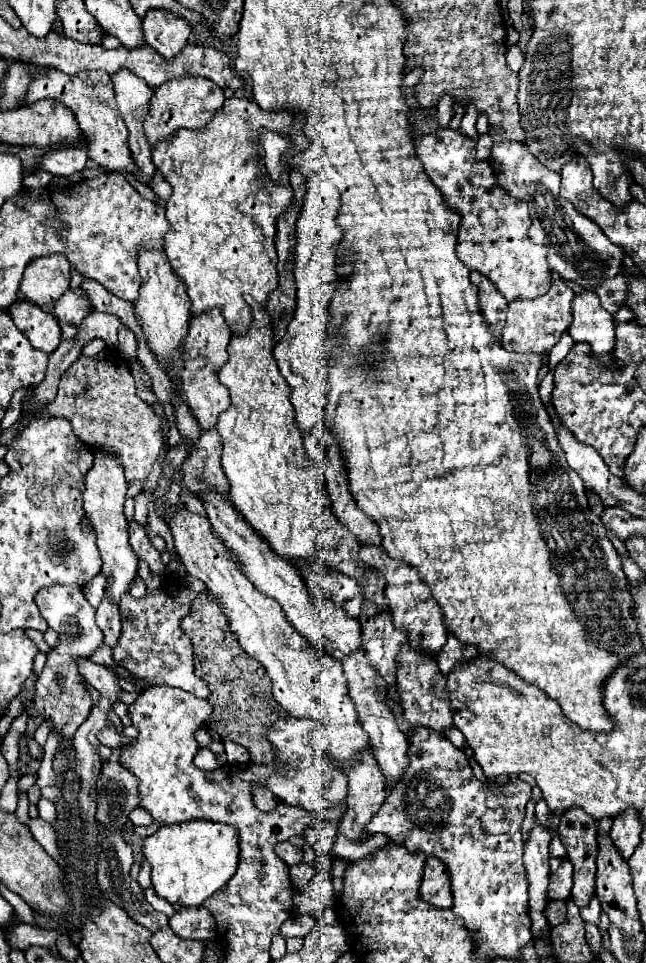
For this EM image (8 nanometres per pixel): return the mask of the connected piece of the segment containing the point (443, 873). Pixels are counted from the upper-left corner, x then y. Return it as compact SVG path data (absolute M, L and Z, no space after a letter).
M426 860L418 894L424 902L436 908L452 908L448 870L444 868L444 864L440 864L440 860Z

